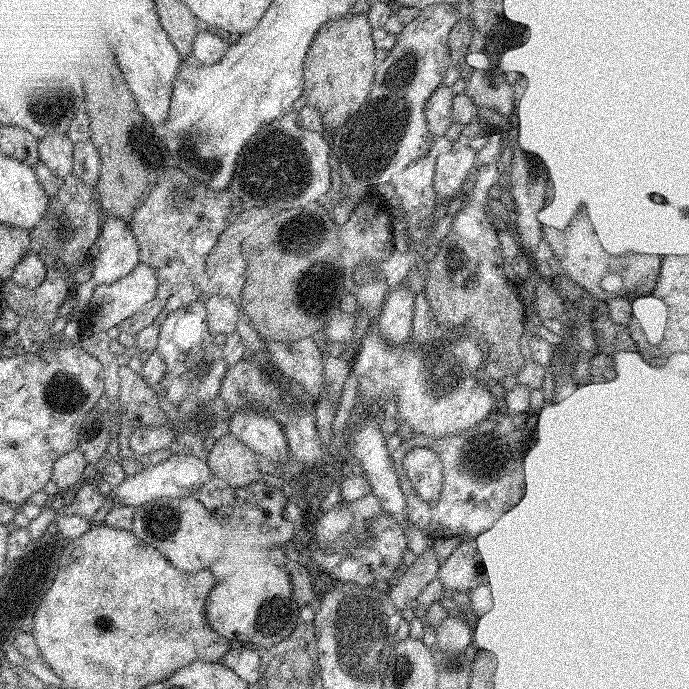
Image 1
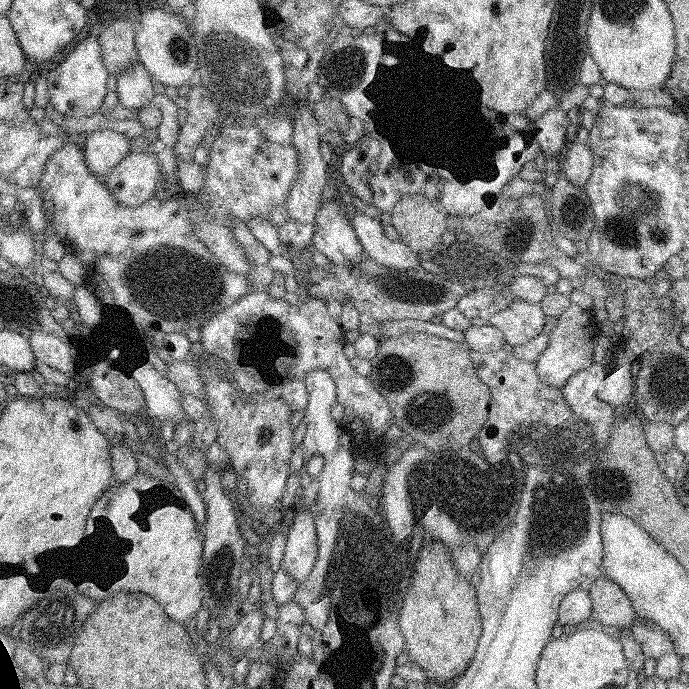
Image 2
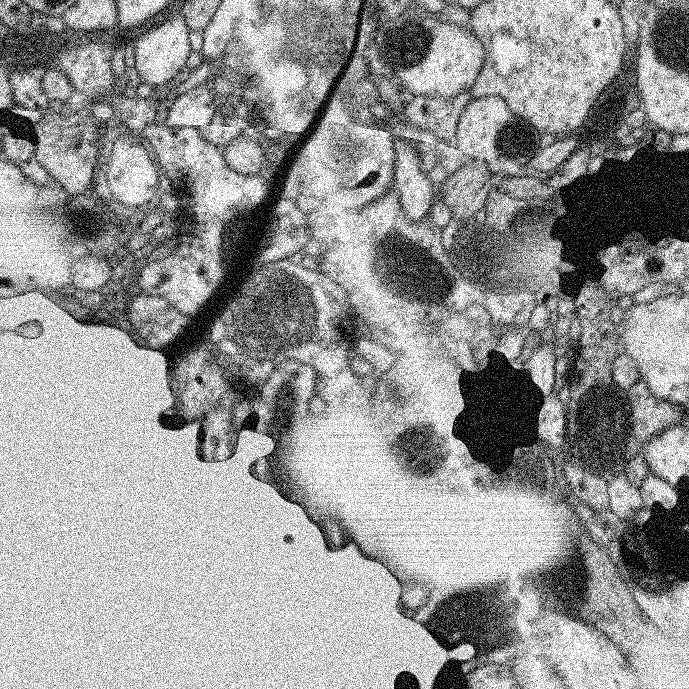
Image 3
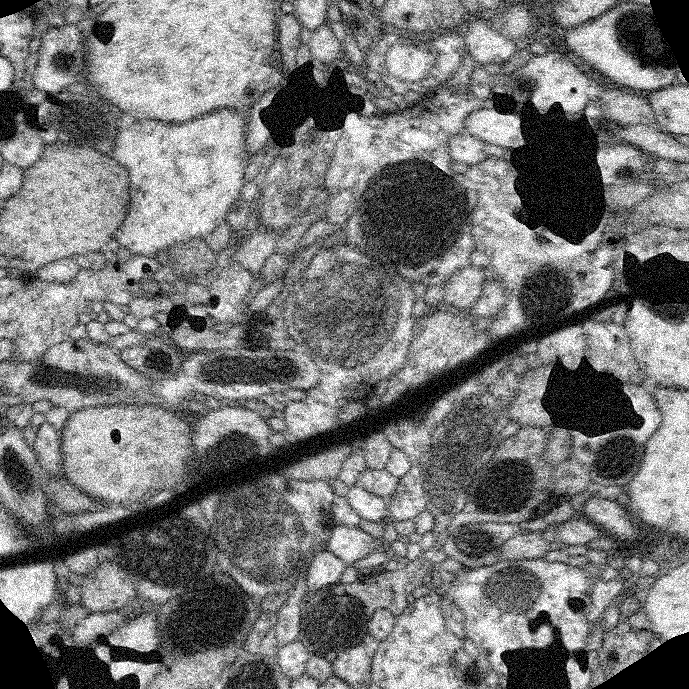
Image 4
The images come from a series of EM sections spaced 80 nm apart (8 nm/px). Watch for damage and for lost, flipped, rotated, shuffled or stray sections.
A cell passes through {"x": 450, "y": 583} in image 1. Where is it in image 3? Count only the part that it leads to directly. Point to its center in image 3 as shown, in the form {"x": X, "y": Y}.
{"x": 243, "y": 156}

